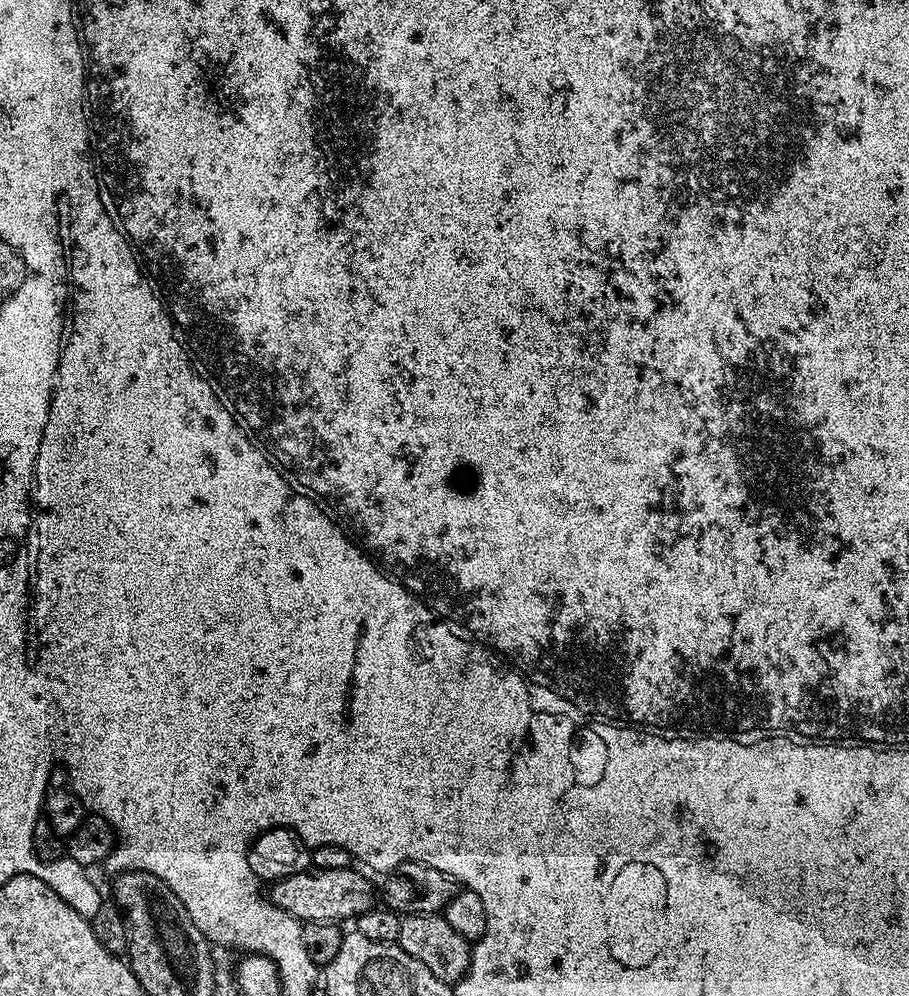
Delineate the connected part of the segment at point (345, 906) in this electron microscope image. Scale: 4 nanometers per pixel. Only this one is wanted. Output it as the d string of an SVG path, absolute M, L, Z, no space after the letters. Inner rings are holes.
M355 867L342 870L322 870L317 868L302 874L287 876L271 885L270 899L282 910L286 910L295 920L313 924L334 924L355 921L357 916L371 911L378 900L378 892Z

